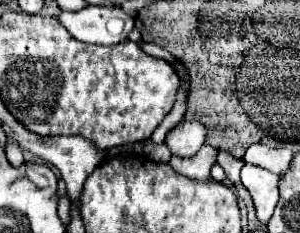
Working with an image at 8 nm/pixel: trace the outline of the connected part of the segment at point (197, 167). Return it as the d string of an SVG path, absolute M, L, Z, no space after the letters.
M203 146L193 158L179 158L172 155L169 164L175 172L183 176L189 176L195 180L209 180L211 178L209 170L215 164L215 158L217 158L217 148Z

